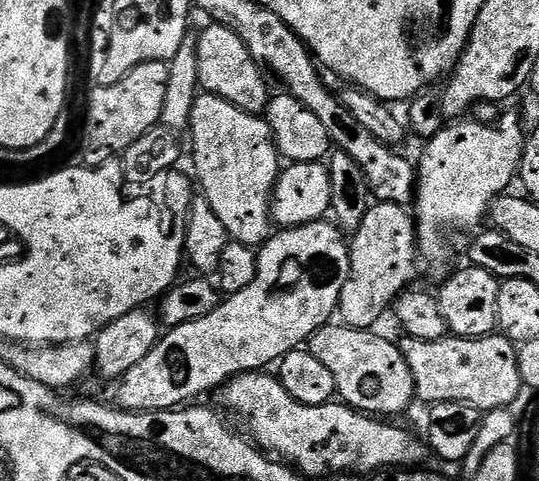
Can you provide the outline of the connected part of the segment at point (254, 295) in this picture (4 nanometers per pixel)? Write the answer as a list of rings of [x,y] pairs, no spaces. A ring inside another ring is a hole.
[[[334,222],[276,230],[257,254],[257,277],[246,289],[226,296],[209,317],[170,328],[118,380],[117,403],[122,410],[174,411],[206,391],[222,388],[235,375],[278,364],[284,355],[302,348],[317,329],[332,322],[351,264],[348,236]]]

